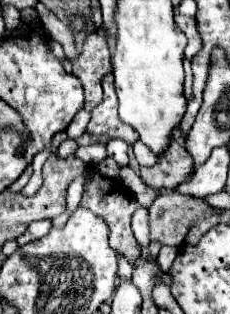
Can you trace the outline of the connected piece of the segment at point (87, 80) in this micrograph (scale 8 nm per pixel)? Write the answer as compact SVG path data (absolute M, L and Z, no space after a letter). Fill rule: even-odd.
M101 33L87 35L81 55L73 61L73 73L85 89L85 111L91 111L103 99L101 79L111 73L111 55Z

